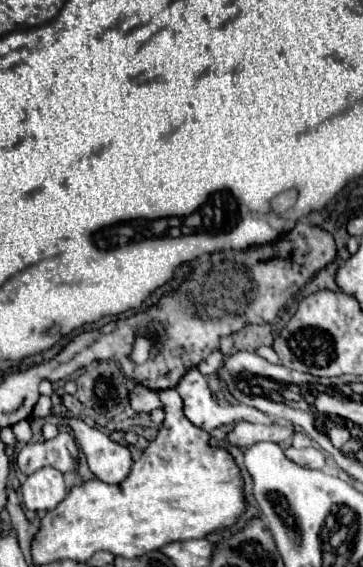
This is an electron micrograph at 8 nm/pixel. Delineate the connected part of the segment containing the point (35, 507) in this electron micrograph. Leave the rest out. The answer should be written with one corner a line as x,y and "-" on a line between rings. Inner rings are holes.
41,468
23,482
21,494
23,494
23,504
29,510
33,512
53,510
67,494
63,474
55,468

